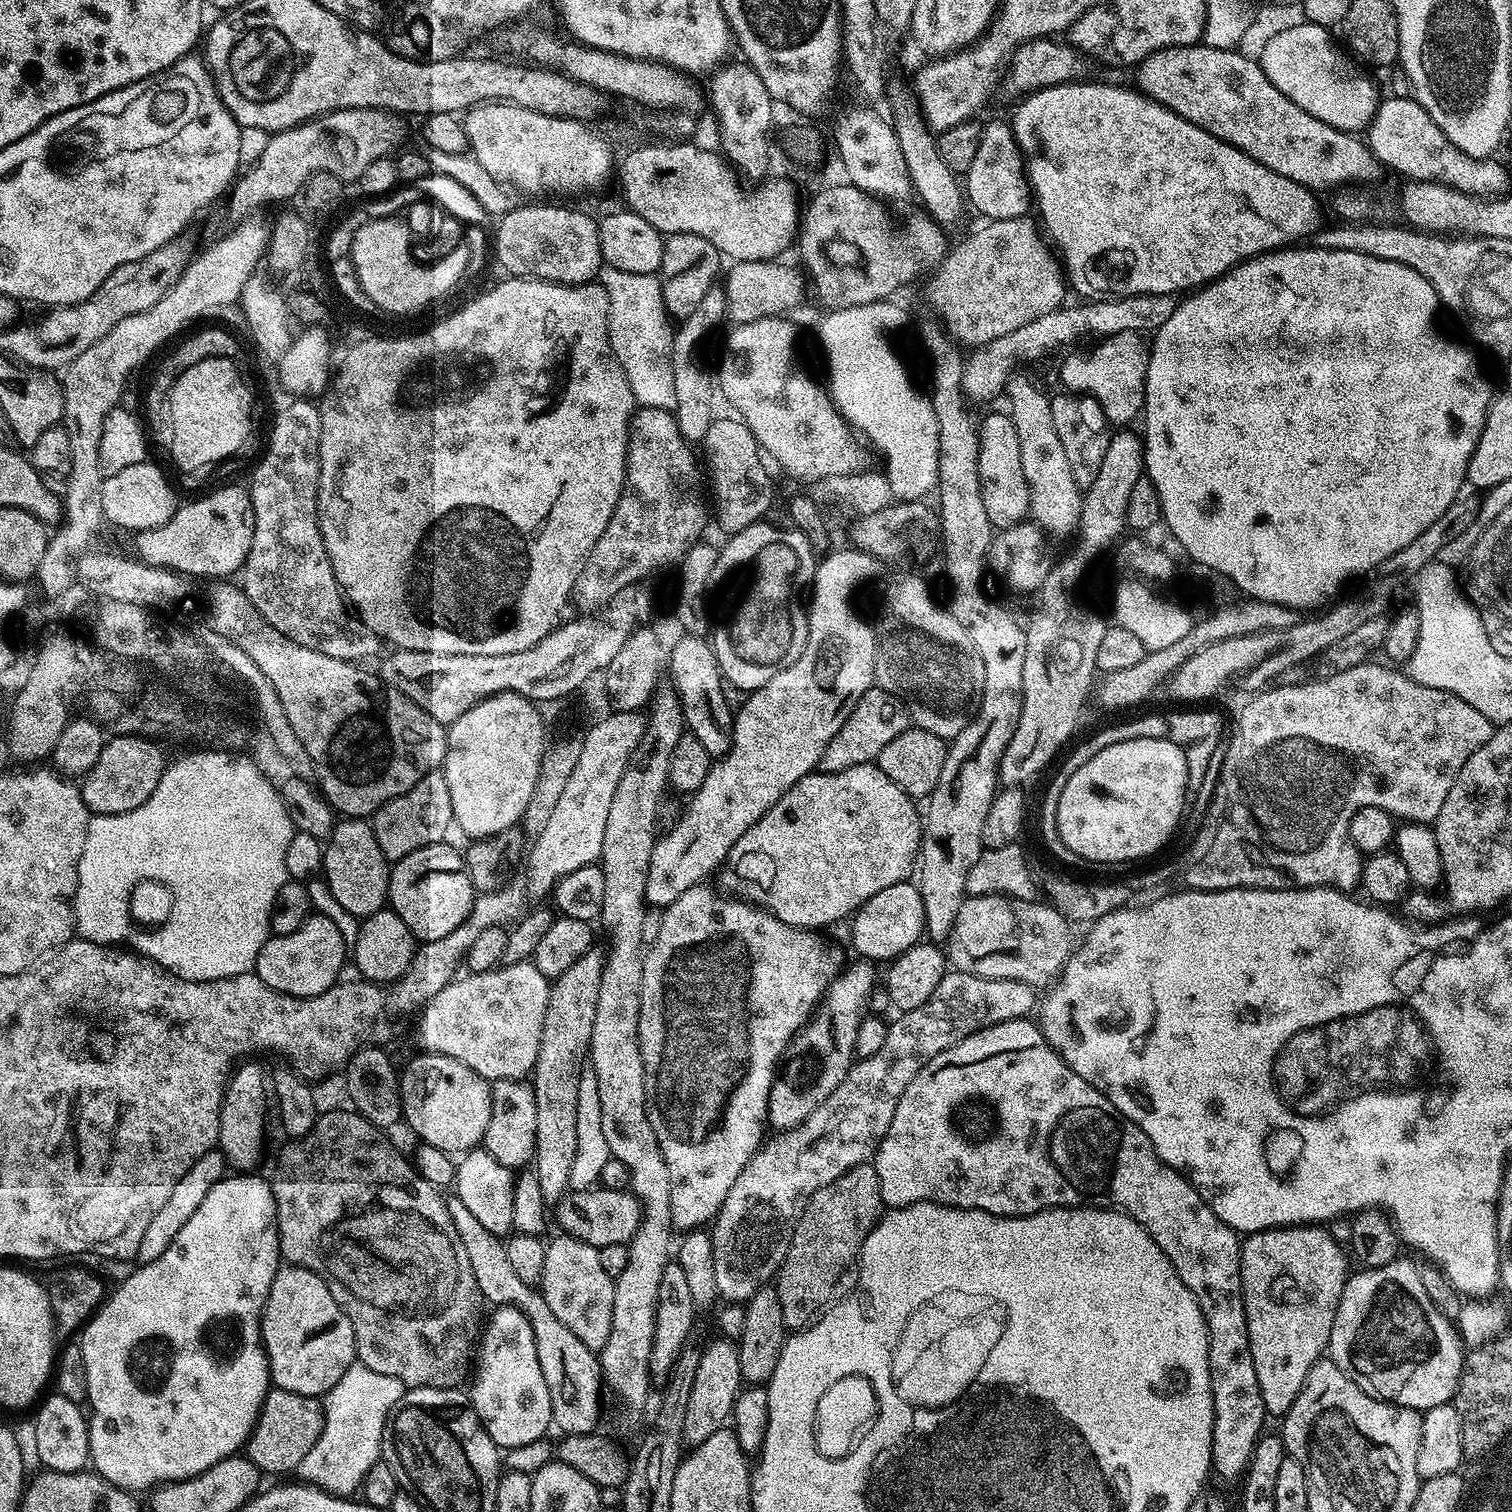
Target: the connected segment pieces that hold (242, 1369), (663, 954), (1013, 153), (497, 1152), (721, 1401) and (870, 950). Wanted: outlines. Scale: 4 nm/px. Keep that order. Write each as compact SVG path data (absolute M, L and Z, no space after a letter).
M228 1174L220 1179L216 1185L210 1186L209 1193L198 1205L198 1210L195 1210L191 1215L190 1220L182 1226L178 1234L175 1234L169 1245L163 1247L159 1254L156 1254L149 1264L140 1264L134 1274L130 1274L130 1278L119 1281L116 1293L109 1295L107 1299L101 1303L96 1309L94 1315L89 1319L88 1323L82 1329L82 1335L79 1337L78 1343L82 1350L82 1358L86 1362L86 1382L88 1383L88 1398L86 1401L87 1407L90 1409L88 1416L88 1441L90 1442L90 1464L99 1475L105 1480L116 1484L119 1488L125 1490L137 1490L136 1488L148 1488L147 1490L155 1489L157 1486L169 1482L177 1482L180 1480L188 1480L191 1476L199 1476L210 1466L214 1466L220 1460L225 1460L228 1456L237 1455L247 1445L248 1437L252 1434L252 1429L256 1427L260 1419L260 1409L264 1406L264 1400L267 1398L270 1391L270 1377L268 1375L268 1355L264 1353L264 1345L260 1338L260 1315L264 1312L264 1303L270 1294L270 1282L274 1282L274 1274L282 1267L282 1257L280 1254L280 1235L278 1234L278 1226L276 1225L276 1199L272 1193L272 1185L267 1179L264 1180L258 1174Z
M707 883L696 884L690 890L686 890L682 894L678 894L678 898L674 898L674 902L670 902L667 908L659 913L660 925L656 928L656 937L651 937L650 943L647 945L644 952L644 965L642 966L642 990L640 991L640 1017L638 1018L638 1038L640 1039L640 1053L642 1054L642 1062L644 1063L644 1081L646 1082L646 1102L648 1103L648 1117L650 1118L650 1126L654 1130L654 1134L660 1143L660 1149L664 1155L666 1162L666 1170L670 1170L670 1214L672 1215L673 1229L680 1230L700 1230L709 1222L715 1221L716 1215L720 1212L722 1202L726 1198L726 1194L730 1194L730 1186L734 1186L734 1182L738 1178L738 1174L742 1174L742 1170L746 1166L746 1162L750 1162L750 1158L760 1149L760 1145L765 1143L766 1135L764 1136L764 1128L768 1124L768 1095L772 1089L772 1081L776 1079L778 1065L781 1063L784 1052L788 1048L788 1044L796 1036L796 1033L812 1019L819 1003L824 999L824 993L828 990L828 985L836 979L841 971L842 963L840 964L840 952L836 948L831 948L826 941L823 940L823 935L817 934L812 930L802 928L791 928L786 922L782 922L768 911L763 906L757 906L755 903L747 902L743 904L740 900L723 900L720 896L715 896L708 889Z
M994 120L983 125L982 140L977 153L964 173L964 194L967 201L986 220L1025 216L1032 206L1031 184L1028 181L1023 152L1017 145L1012 125Z
M527 1079L497 1080L492 1084L492 1109L490 1110L490 1126L486 1126L486 1134L482 1145L483 1151L489 1152L502 1166L513 1170L524 1170L536 1159L536 1135L538 1134L538 1102L534 1098L534 1089Z
M723 1338L716 1340L705 1347L701 1356L684 1417L684 1441L692 1448L725 1427L731 1417L733 1402L742 1386L739 1349L731 1341Z
M905 882L886 886L886 890L878 890L874 898L856 909L851 917L852 944L856 947L856 956L869 962L891 962L900 956L910 946L921 943L925 935L924 907L922 894L915 883Z

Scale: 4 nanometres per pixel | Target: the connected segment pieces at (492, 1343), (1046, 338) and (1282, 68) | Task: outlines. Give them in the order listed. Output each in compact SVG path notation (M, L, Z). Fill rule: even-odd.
M500 1306L495 1309L496 1312L492 1317L487 1317L486 1323L482 1328L482 1335L478 1340L478 1360L480 1356L480 1365L475 1365L474 1379L471 1381L472 1388L470 1387L470 1403L472 1409L478 1414L480 1424L490 1434L492 1441L496 1443L496 1447L501 1450L509 1448L517 1448L518 1446L526 1446L526 1442L534 1442L535 1440L545 1439L549 1435L548 1428L553 1427L552 1423L552 1407L550 1406L550 1390L546 1390L546 1378L542 1378L542 1366L538 1366L538 1350L534 1346L534 1330L530 1330L530 1322L521 1314L517 1308L510 1308L507 1306Z
M1128 295L1080 303L1084 304L1078 305L1077 308L1058 307L1052 313L1042 314L1041 317L1026 322L1024 326L994 341L973 347L967 353L962 370L961 386L964 388L965 397L969 401L992 400L999 392L1001 395L1007 389L1008 382L1014 375L1012 367L1015 364L1032 364L1055 348L1064 348L1067 344L1074 343L1079 336L1084 336L1087 332L1103 338L1114 333L1155 329L1166 320L1172 309L1169 297L1164 295Z
M1309 23L1283 30L1266 42L1258 63L1266 78L1270 78L1270 82L1290 98L1290 102L1302 106L1306 114L1314 114L1314 118L1338 130L1356 134L1372 123L1378 95L1371 78L1363 76L1355 68L1357 65L1332 45L1332 34L1329 29Z

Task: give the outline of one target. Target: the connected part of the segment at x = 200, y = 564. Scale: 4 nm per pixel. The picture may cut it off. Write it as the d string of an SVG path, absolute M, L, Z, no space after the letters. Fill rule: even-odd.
M224 486L201 500L181 503L175 514L162 526L135 533L135 555L145 564L171 568L192 576L228 578L243 569L253 542L253 504L248 488ZM189 572L189 573L188 573ZM192 575L192 576L191 576Z

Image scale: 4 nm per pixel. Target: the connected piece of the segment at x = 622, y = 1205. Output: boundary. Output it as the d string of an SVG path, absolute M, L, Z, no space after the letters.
M601 1186L591 1190L569 1190L555 1201L554 1220L560 1223L559 1231L563 1235L573 1236L590 1246L607 1250L615 1244L627 1245L632 1239L640 1225L640 1202L628 1190L618 1191Z

